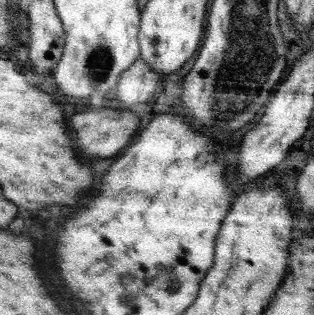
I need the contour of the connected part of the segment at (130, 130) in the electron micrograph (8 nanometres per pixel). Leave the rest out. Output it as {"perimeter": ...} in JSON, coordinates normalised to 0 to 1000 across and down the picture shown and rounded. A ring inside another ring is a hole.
{"perimeter":[[[357,327],[334,333],[338,343],[290,343],[280,356],[242,362],[229,368],[223,406],[236,413],[236,444],[242,444],[242,470],[255,476],[255,495],[268,508],[312,508],[312,502],[350,502],[369,483],[379,483],[408,463],[414,438],[433,425],[439,413],[439,375],[408,356],[408,346],[376,340],[376,349],[357,349]],[[395,349],[395,356],[382,356]]]}

